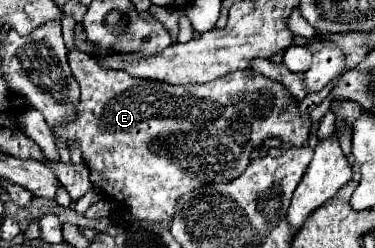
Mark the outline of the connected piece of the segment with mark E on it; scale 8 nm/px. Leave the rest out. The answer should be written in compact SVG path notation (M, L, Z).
M77 49L69 51L67 57L73 79L81 87L81 99L75 107L75 121L69 121L55 131L67 141L67 145L79 143L83 161L89 167L91 183L107 197L121 201L141 223L161 223L169 229L181 195L195 191L201 185L229 183L239 177L249 165L255 147L267 137L279 137L283 143L295 147L301 147L309 139L309 115L299 115L297 105L281 83L251 69L229 73L229 77L203 85L167 85L103 67L93 55Z

